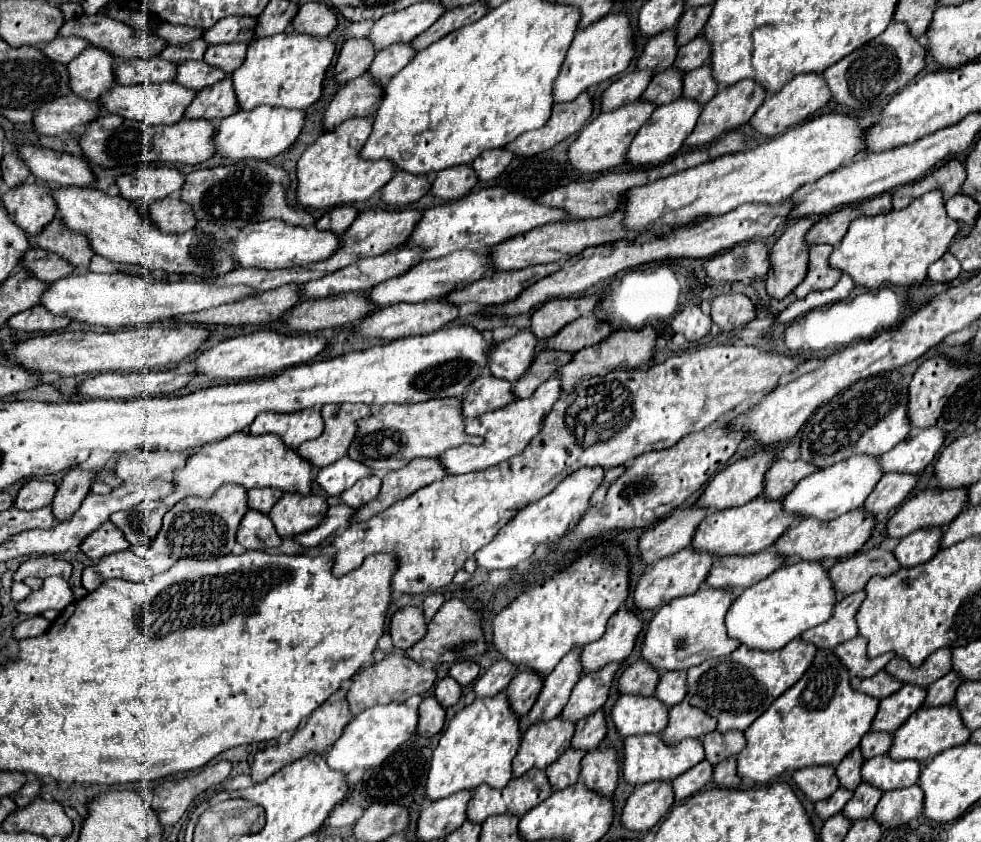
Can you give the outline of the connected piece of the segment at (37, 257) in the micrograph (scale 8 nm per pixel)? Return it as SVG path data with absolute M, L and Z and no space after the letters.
M41 248L25 252L25 260L21 264L27 266L31 272L35 272L35 276L43 282L55 282L75 272L75 266L71 262L63 260L55 252L47 252Z

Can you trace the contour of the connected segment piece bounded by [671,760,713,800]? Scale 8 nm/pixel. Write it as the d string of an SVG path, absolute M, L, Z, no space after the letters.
M703 760L699 766L693 766L691 770L681 774L679 778L675 778L671 782L671 786L673 786L677 800L683 800L683 798L689 798L695 792L699 792L703 786L707 786L711 782L711 778L713 778L713 764Z

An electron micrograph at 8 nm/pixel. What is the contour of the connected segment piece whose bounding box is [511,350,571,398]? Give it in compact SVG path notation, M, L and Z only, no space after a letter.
M539 352L535 354L529 370L511 386L511 392L515 398L527 398L535 392L535 388L539 384L543 384L545 380L549 380L549 376L557 374L557 368L567 364L571 360L571 354L567 352Z

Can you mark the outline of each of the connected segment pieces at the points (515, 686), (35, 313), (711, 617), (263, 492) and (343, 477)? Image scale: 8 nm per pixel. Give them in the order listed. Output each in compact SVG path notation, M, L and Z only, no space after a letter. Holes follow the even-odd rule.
M531 668L519 670L519 674L507 686L509 702L517 716L525 716L533 708L541 688L543 688L543 676L539 676Z
M37 304L9 318L11 328L15 330L23 328L25 332L55 332L55 330L63 330L69 322L71 322L69 316L53 316L43 304ZM43 326L63 326L63 328L43 328Z
M699 588L695 594L675 598L661 606L649 622L641 658L651 662L657 670L687 670L699 666L709 658L727 656L739 648L739 640L727 636L725 614L735 600L733 590L723 588Z
M255 488L255 490L249 490L247 492L247 504L253 510L259 510L259 512L269 514L269 510L281 498L281 494L283 492L277 490L277 488Z
M343 456L337 462L319 468L315 474L315 482L329 496L339 496L343 490L351 488L359 478L369 474L373 474L369 468L363 468L363 464L351 460L349 456Z

